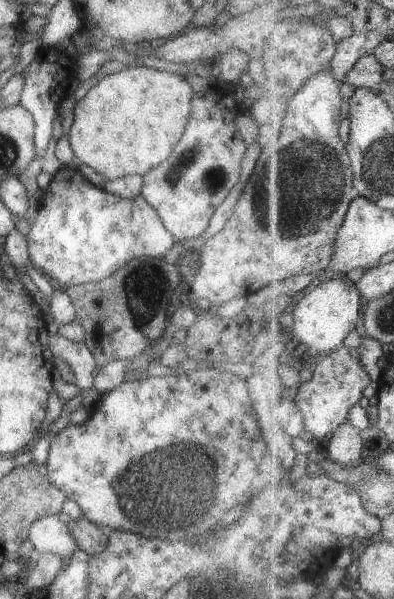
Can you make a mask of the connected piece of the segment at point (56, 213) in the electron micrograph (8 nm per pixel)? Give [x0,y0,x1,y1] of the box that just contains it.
[25,164,176,287]

